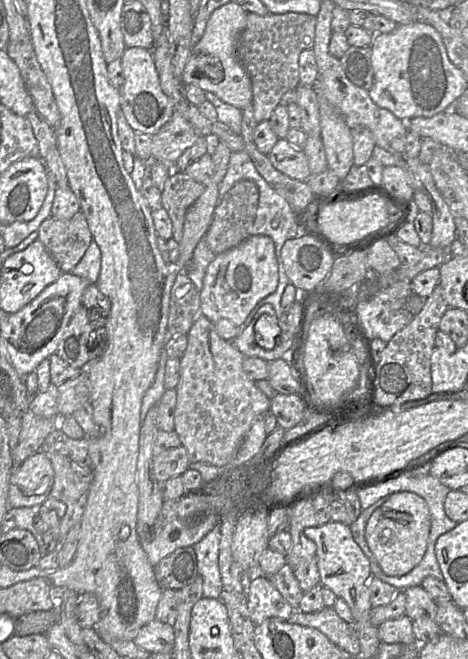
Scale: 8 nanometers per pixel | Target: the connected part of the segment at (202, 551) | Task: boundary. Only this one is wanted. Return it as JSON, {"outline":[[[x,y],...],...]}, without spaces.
{"outline":[[[219,527],[211,530],[202,540],[194,544],[199,575],[203,580],[203,597],[220,599],[222,582],[218,567],[221,533]]]}

